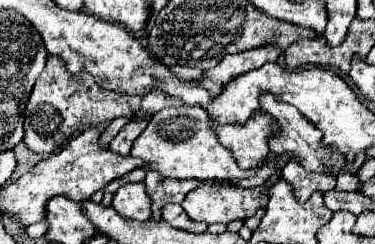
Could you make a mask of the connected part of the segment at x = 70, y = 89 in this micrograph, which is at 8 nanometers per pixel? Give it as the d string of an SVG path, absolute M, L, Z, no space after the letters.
M55 55L47 57L45 69L35 81L35 87L31 91L31 97L27 101L25 109L25 145L33 153L55 153L61 149L83 125L105 125L117 117L131 117L141 109L141 97L131 97L123 93L105 93L103 89L97 89L97 83L93 77L73 77L61 59Z

